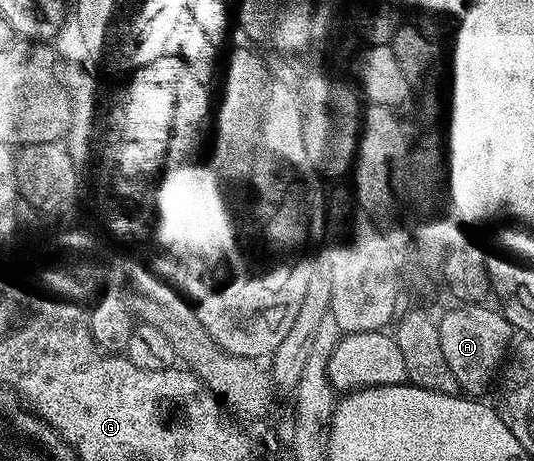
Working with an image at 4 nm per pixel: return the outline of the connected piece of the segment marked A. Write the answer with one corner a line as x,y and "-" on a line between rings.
458,304
438,320
438,336
446,364
457,378
460,390
471,397
482,396
494,384
502,368
515,330
500,310
487,308
486,304

